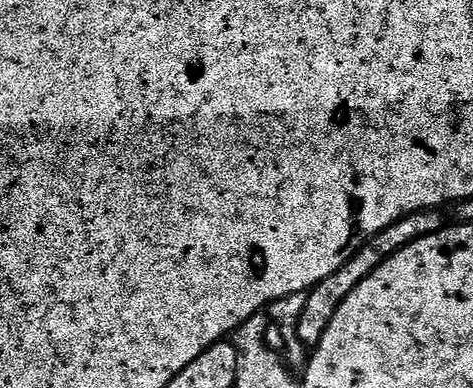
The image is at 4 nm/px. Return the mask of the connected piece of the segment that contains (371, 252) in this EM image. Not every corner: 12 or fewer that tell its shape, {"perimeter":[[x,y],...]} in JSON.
{"perimeter":[[438,209],[410,213],[384,227],[344,263],[343,289],[309,290],[299,339],[318,345],[346,294],[380,263],[443,229]]}

